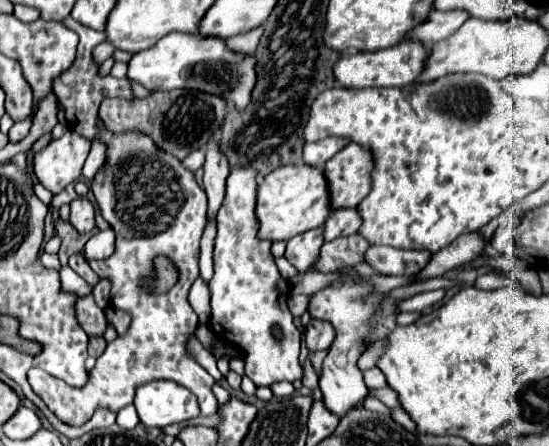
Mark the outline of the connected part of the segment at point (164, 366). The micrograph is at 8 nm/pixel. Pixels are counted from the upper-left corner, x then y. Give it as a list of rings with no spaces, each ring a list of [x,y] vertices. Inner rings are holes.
[[[67,17],[63,23],[79,35],[79,47],[75,65],[63,73],[63,77],[55,79],[53,93],[57,95],[59,105],[65,109],[67,123],[75,133],[89,141],[101,139],[107,145],[107,159],[93,177],[91,189],[105,221],[115,227],[117,251],[109,259],[93,261],[93,271],[99,277],[111,279],[111,305],[129,311],[133,321],[123,339],[109,343],[103,355],[97,357],[85,387],[69,387],[41,369],[31,369],[27,373],[29,383],[33,391],[47,403],[47,407],[69,425],[83,425],[97,407],[117,413],[133,403],[135,389],[141,383],[153,379],[171,379],[181,383],[197,397],[203,417],[215,415],[219,403],[211,387],[217,381],[185,349],[189,335],[197,329],[197,315],[187,301],[187,293],[199,275],[199,239],[207,223],[207,195],[197,183],[195,173],[189,171],[175,155],[159,149],[143,131],[131,129],[113,133],[99,129],[97,109],[101,101],[107,97],[133,99],[131,85],[127,79],[97,75],[97,65],[91,61],[91,51],[105,39],[103,31],[83,29],[83,25],[71,21],[71,17]],[[159,253],[169,255],[177,265],[179,283],[165,295],[149,295],[139,289],[139,279],[141,275],[151,273],[151,259]]]

